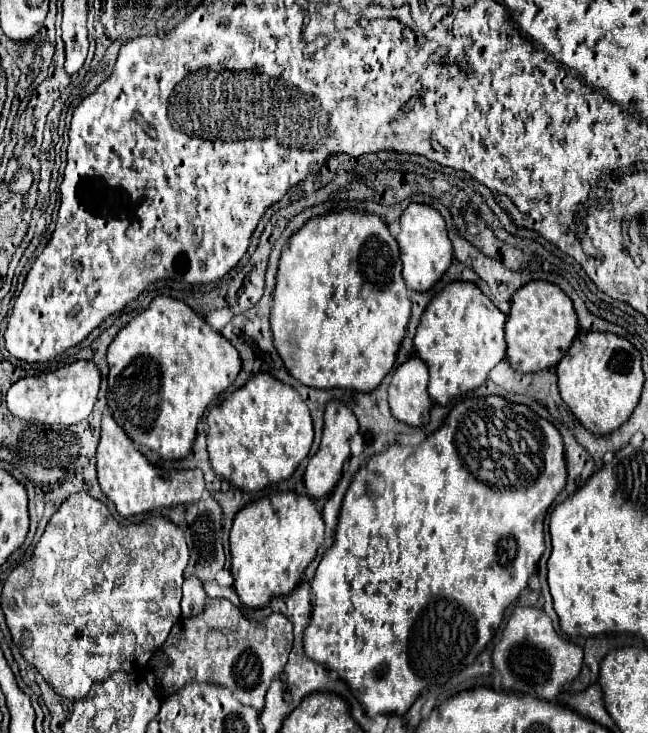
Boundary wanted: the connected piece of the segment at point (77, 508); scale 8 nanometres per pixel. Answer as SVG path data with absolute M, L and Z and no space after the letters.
M78 492L78 494L72 494L70 498L66 498L64 504L58 508L58 512L54 512L40 542L34 548L34 554L24 564L14 568L10 572L10 576L6 578L4 590L2 590L2 610L6 614L6 624L10 628L14 644L20 648L22 656L32 666L36 666L36 670L54 688L54 692L68 700L76 700L76 698L86 696L96 682L106 680L106 676L110 676L116 670L134 672L134 670L142 668L150 660L154 650L158 646L162 646L162 642L166 642L172 626L180 620L180 598L182 598L180 590L182 590L182 580L184 580L182 572L184 572L186 564L188 564L188 546L184 540L184 532L174 522L170 522L164 516L152 516L139 523L122 526L114 520L114 516L108 512L104 502L92 498L86 492Z

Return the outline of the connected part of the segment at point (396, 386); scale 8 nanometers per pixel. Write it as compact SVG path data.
M410 356L404 364L400 364L388 388L388 402L392 416L408 426L424 426L428 424L428 412L432 402L426 392L428 384L428 368L418 356Z

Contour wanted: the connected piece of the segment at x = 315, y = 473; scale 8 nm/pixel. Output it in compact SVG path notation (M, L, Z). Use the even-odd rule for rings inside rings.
M338 400L330 402L326 406L326 414L324 414L324 434L322 434L320 448L310 458L308 468L304 472L304 486L312 498L324 498L334 490L334 486L338 484L338 478L342 474L342 466L350 458L350 440L356 432L358 432L358 420L352 414L352 410Z

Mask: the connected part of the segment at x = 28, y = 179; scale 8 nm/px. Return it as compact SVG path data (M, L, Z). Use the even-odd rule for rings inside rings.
M20 168L18 174L16 174L16 178L14 178L14 182L10 184L10 192L12 192L14 196L24 196L24 194L28 192L30 184L32 184L32 174L30 174L30 170L28 170L28 168Z

